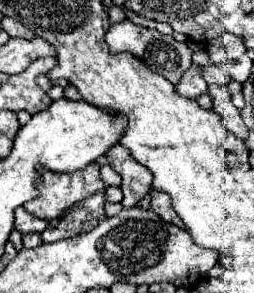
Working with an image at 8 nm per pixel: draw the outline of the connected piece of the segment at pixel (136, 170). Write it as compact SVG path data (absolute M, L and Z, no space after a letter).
M113 145L105 157L109 159L109 165L121 175L121 191L123 191L123 207L135 207L143 199L143 195L149 193L151 187L151 171L137 163L129 149L123 145Z

